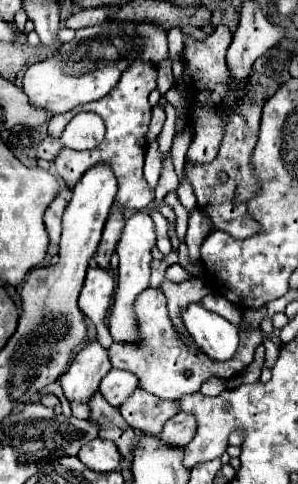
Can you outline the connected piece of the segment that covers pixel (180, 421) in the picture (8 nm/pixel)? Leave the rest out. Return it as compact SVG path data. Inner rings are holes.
M176 414L164 424L164 428L156 434L156 438L168 446L180 448L192 440L194 430L196 430L196 420L192 414Z

